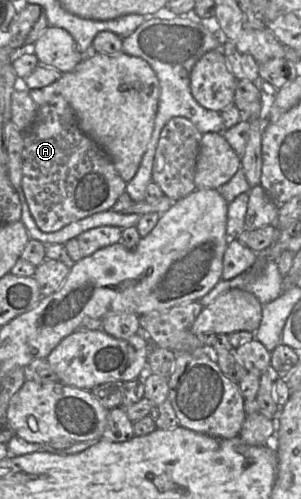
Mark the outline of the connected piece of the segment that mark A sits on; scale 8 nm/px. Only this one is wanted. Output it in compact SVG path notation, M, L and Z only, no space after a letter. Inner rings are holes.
M60 95L39 106L31 127L23 133L22 189L38 228L46 233L111 210L126 185L109 156L79 127L77 117Z

